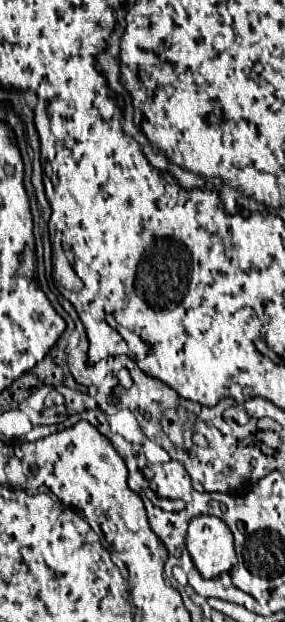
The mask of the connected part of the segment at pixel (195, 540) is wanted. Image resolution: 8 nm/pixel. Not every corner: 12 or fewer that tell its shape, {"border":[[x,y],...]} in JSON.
{"border":[[213,515],[189,523],[185,545],[205,579],[235,563],[231,529]]}

